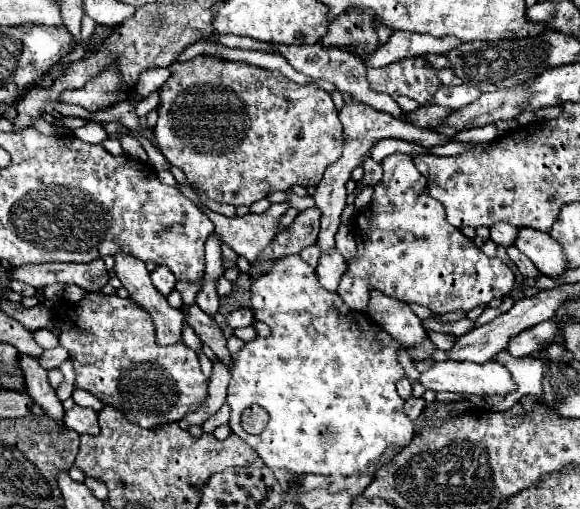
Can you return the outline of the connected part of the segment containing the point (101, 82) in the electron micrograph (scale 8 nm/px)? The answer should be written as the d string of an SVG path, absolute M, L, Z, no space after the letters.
M116 65L98 73L84 87L64 91L58 97L58 101L68 103L68 105L80 105L90 113L112 107L124 99L128 99L128 89L124 89L122 77L120 77Z

